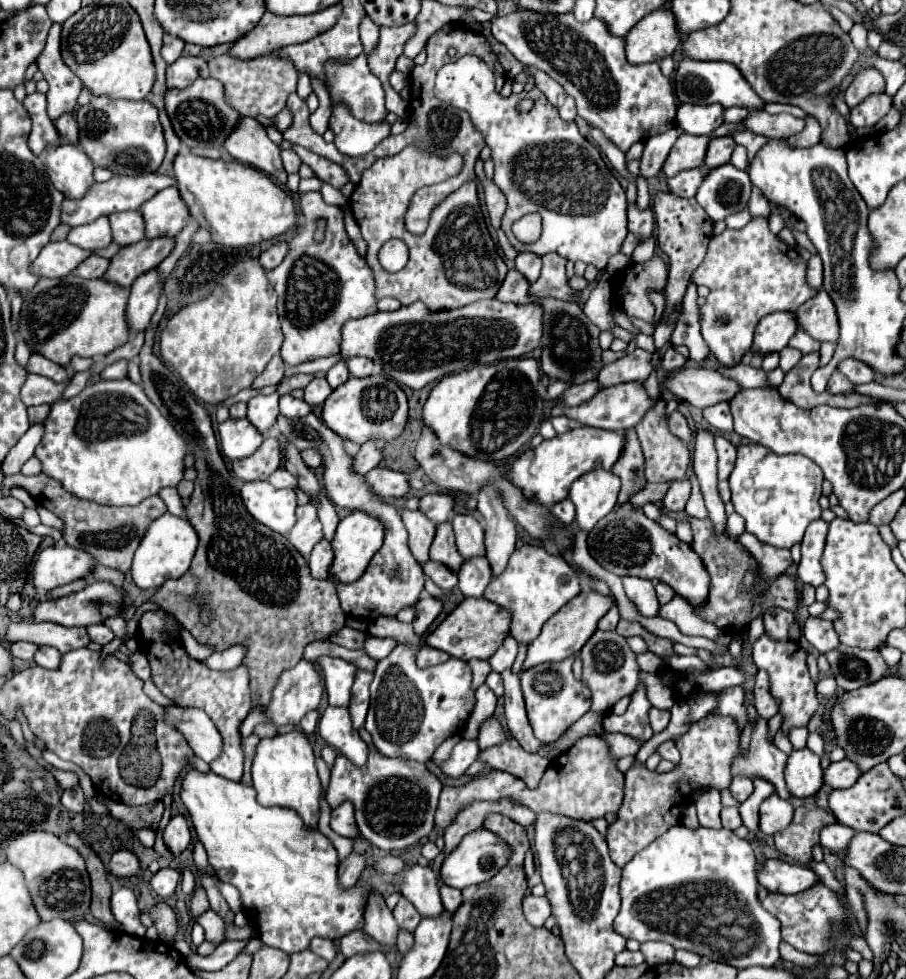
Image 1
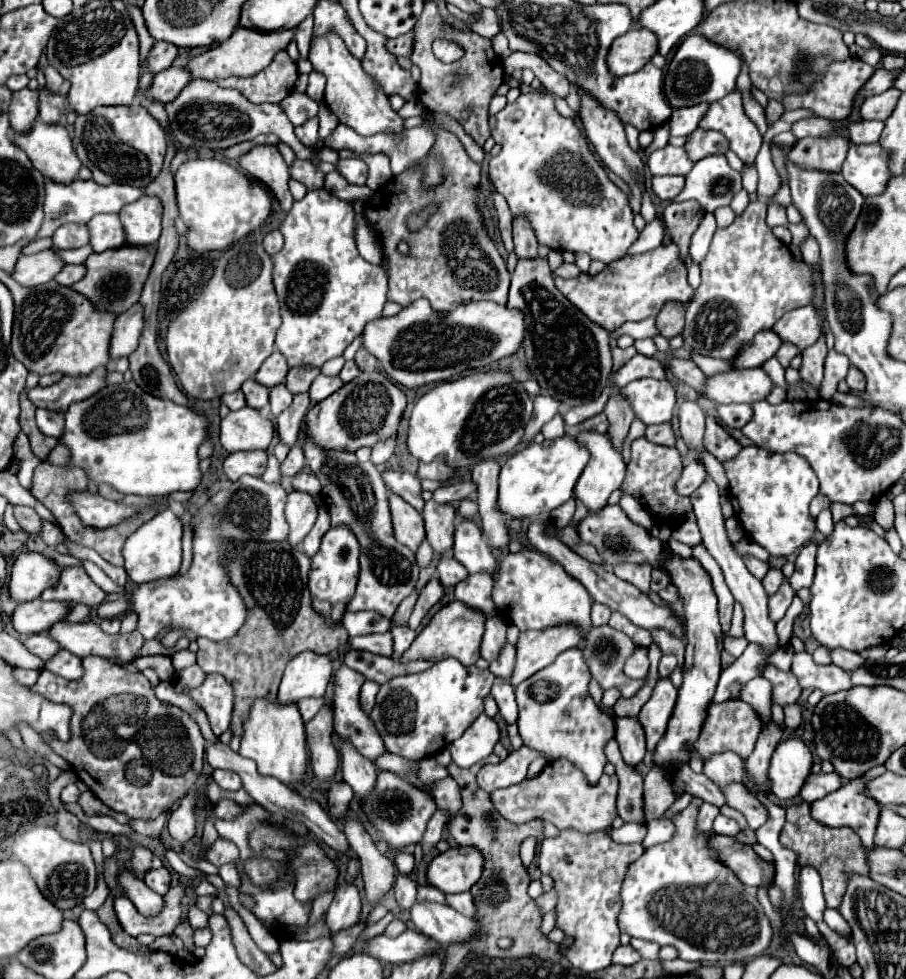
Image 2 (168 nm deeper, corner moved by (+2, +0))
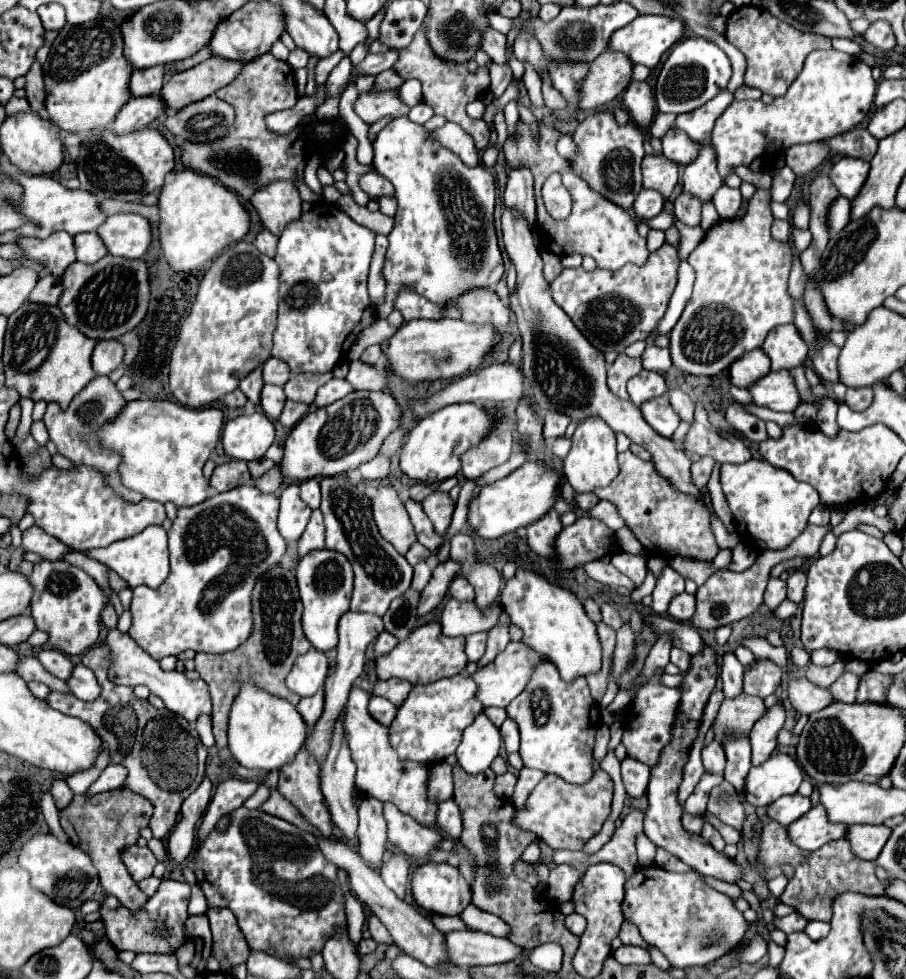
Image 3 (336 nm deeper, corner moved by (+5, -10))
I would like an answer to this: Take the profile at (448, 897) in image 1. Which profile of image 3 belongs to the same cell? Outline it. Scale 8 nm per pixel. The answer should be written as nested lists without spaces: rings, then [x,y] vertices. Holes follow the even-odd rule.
[[[469,904],[459,916],[471,930],[483,930],[483,932],[489,932],[495,936],[507,936],[507,932],[509,932],[507,924],[503,924],[501,918],[497,918],[489,912],[481,912],[473,904]]]

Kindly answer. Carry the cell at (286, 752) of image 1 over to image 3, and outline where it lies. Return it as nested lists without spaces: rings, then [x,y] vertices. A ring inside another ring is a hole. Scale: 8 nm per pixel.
[[[253,684],[241,686],[229,712],[229,750],[241,766],[263,772],[281,770],[281,766],[295,760],[305,738],[307,726],[295,706],[255,688]]]

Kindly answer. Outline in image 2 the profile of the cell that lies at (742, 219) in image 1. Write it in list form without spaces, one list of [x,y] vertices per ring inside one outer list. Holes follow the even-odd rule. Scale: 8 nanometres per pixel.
[[[740,190],[738,194],[734,194],[734,198],[732,198],[732,202],[730,202],[730,208],[732,208],[736,214],[742,214],[746,206],[748,206],[748,192],[746,192],[746,190]]]

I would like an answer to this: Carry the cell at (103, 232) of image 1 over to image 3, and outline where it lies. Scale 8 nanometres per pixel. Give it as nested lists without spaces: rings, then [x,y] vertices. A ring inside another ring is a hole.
[[[53,232],[47,240],[19,240],[19,246],[27,258],[41,262],[55,276],[77,260],[73,236],[67,232]]]

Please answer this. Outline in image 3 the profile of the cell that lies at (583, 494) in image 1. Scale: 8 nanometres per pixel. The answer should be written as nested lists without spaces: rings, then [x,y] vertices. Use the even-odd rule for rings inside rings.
[[[591,418],[577,426],[571,438],[571,450],[563,460],[563,474],[567,476],[567,482],[573,486],[577,494],[595,492],[597,488],[609,486],[617,478],[619,464],[615,450],[615,432],[607,424],[603,424],[603,420]]]

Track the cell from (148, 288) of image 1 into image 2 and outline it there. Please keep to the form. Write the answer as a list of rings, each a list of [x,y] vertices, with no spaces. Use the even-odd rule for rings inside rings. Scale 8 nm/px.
[[[136,304],[126,314],[116,316],[112,340],[110,340],[110,358],[122,358],[136,350],[138,338],[142,334],[142,306]]]

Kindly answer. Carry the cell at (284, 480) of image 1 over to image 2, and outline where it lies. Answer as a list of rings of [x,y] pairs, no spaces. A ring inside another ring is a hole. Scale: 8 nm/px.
[[[300,472],[294,476],[292,488],[300,490],[300,492],[308,492],[308,494],[320,494],[318,478],[314,474],[306,474],[306,472]]]

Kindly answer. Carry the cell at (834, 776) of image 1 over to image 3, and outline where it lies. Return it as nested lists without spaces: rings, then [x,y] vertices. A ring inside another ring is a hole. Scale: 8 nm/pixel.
[[[791,794],[791,796],[783,796],[779,800],[775,800],[769,806],[769,816],[785,826],[789,826],[791,822],[795,822],[797,818],[801,818],[805,812],[811,810],[811,798],[801,796],[801,794]]]

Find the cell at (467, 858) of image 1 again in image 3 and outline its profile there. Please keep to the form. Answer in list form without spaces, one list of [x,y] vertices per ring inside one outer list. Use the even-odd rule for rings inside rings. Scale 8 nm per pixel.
[[[427,862],[413,872],[411,892],[415,902],[427,912],[455,916],[471,902],[471,888],[461,872],[451,864]]]

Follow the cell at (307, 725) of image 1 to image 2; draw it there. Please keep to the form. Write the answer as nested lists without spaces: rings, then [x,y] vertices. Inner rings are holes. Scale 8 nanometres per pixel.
[[[302,698],[302,702],[298,702],[298,708],[300,708],[304,722],[312,720],[318,714],[318,710],[322,708],[322,704],[324,704],[324,698]]]

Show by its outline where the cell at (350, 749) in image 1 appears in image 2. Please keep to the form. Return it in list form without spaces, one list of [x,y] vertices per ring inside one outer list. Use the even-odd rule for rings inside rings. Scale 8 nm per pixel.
[[[338,738],[338,750],[342,756],[342,776],[352,786],[354,796],[360,800],[366,800],[374,790],[374,780],[378,776],[374,764],[358,754],[358,750],[352,744],[346,744],[342,738]]]

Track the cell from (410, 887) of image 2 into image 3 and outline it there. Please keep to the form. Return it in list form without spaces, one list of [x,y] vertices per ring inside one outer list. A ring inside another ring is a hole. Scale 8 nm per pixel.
[[[403,854],[391,856],[383,868],[381,868],[381,878],[391,888],[399,898],[405,900],[407,894],[407,884],[409,884],[409,862],[405,860]]]

